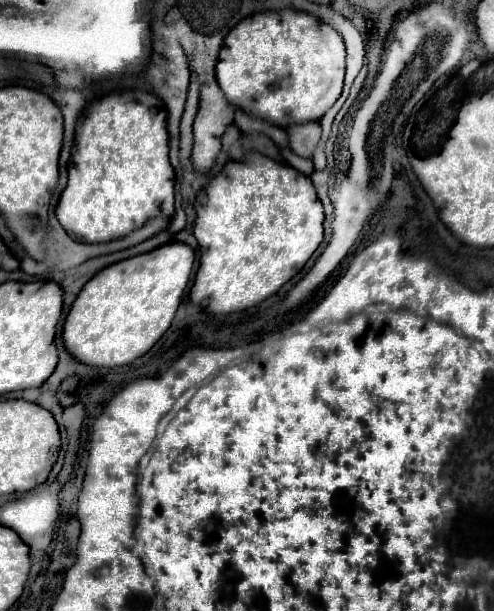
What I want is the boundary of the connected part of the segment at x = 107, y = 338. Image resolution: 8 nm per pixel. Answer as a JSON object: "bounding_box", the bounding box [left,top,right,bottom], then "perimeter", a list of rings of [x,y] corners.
{"bounding_box":[64,242,196,368],"perimeter":[[[168,242],[152,252],[120,260],[100,270],[78,294],[64,324],[68,352],[84,364],[116,368],[146,354],[170,328],[190,282],[196,254],[184,242]]]}

